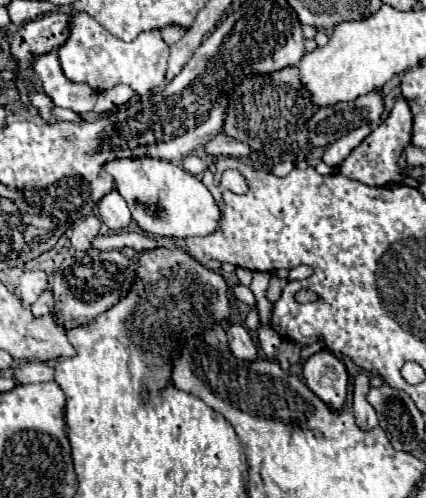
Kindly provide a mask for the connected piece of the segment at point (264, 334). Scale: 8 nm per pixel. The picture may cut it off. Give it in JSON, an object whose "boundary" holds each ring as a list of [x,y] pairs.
{"boundary":[[[269,323],[259,325],[257,335],[259,335],[259,345],[261,345],[261,349],[265,351],[265,355],[267,355],[269,359],[273,359],[273,357],[277,355],[279,343],[281,343],[279,335],[275,335],[275,331],[271,331],[271,325],[269,325]]]}

